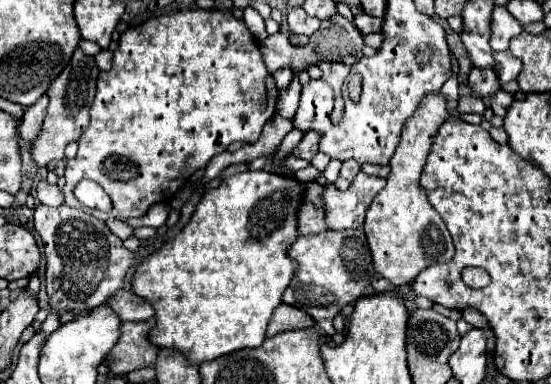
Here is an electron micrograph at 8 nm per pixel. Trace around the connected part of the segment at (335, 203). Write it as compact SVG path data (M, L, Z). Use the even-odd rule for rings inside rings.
M359 173L347 191L339 191L335 185L325 185L325 217L329 229L361 229L365 211L373 197L385 187L385 179Z

